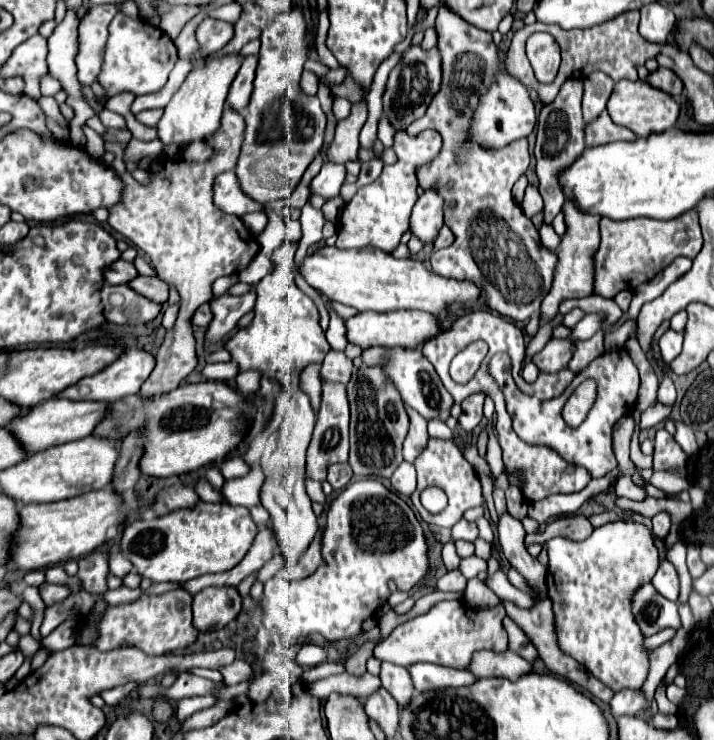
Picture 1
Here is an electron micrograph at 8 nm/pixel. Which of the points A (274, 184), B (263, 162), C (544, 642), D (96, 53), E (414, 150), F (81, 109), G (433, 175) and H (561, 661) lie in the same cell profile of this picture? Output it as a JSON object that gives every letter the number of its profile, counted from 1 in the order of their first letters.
{"A":1,"B":1,"C":2,"D":3,"E":4,"F":5,"G":6,"H":2}

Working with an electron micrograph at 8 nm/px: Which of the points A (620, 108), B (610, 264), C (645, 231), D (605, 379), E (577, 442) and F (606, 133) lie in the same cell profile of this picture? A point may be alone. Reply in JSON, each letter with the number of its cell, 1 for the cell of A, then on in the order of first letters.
{"A":1,"B":2,"C":2,"D":3,"E":3,"F":4}

